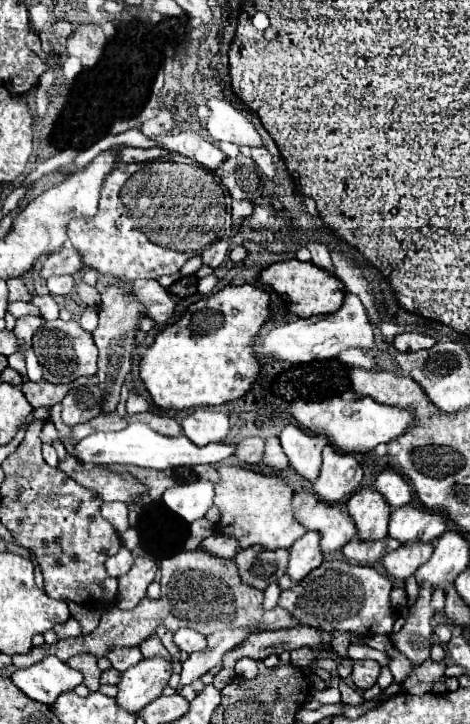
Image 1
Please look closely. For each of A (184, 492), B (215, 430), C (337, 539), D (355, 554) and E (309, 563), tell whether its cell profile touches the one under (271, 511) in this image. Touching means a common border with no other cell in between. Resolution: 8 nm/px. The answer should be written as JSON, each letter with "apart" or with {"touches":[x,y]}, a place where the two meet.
{"A":{"touches":[214,493]},"B":"apart","C":{"touches":[293,514]},"D":"apart","E":{"touches":[297,539]}}

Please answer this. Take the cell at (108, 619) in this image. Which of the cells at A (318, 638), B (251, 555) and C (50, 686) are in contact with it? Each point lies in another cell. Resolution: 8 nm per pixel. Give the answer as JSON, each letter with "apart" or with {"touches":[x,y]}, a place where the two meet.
{"A":{"touches":[279,628]},"B":{"touches":[245,582]},"C":{"touches":[43,659]}}

